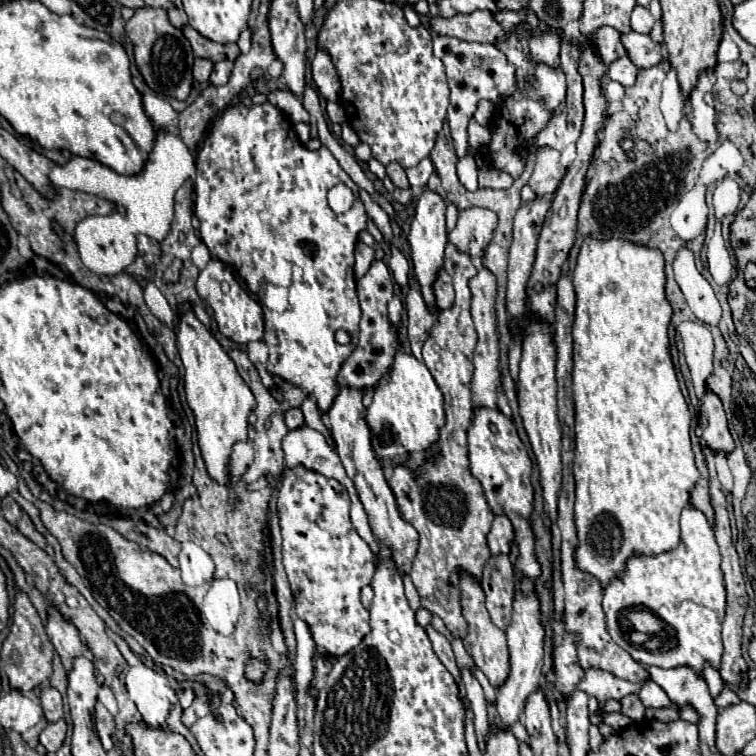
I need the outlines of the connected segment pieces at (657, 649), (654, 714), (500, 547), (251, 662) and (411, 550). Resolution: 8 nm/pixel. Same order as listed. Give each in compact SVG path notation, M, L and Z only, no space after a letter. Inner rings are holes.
M687 505L681 513L681 541L675 549L663 551L659 555L641 555L633 553L625 561L625 571L621 577L615 577L605 587L603 595L603 611L607 619L607 631L611 639L623 647L635 661L657 665L663 669L689 665L697 673L703 671L705 663L711 663L713 667L721 665L723 655L723 643L721 643L721 625L725 617L725 587L723 587L723 571L721 571L721 553L719 545L713 535L713 527L709 525L707 517ZM625 609L647 609L653 613L653 617L659 621L661 629L657 633L639 633L635 629L635 623L631 615L627 615Z
M671 707L671 709L653 709L646 708L645 710L646 719L657 719L659 721L675 721L679 717L677 709Z
M503 513L495 515L491 533L487 537L487 543L491 547L491 553L493 555L499 555L499 553L505 553L507 555L509 549L511 549L511 541L513 541L513 525L511 525L509 517L503 515Z
M249 657L245 661L245 679L259 685L267 673L267 663L259 657Z
M343 387L341 393L337 395L333 407L329 409L327 417L331 421L331 431L333 431L333 437L335 437L335 445L337 445L337 453L339 453L339 459L347 471L347 475L351 477L351 481L355 483L357 487L357 493L359 493L359 499L369 515L369 523L371 523L371 529L373 529L373 535L377 539L381 539L385 545L391 547L393 551L393 561L397 565L397 569L401 573L409 573L411 571L411 563L413 563L413 557L417 553L417 545L419 545L419 535L415 531L413 525L409 525L399 509L397 509L397 501L395 501L395 495L385 479L385 473L383 473L383 467L381 467L381 461L375 457L375 449L371 445L371 429L365 421L365 415L363 415L363 397L365 397L367 389L351 389L351 387Z

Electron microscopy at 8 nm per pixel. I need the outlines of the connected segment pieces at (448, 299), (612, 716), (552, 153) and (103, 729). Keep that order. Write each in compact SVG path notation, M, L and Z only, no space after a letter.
M439 269L437 279L433 283L433 293L435 293L435 303L439 309L449 309L453 305L453 285L451 285L451 277L445 269Z
M607 713L607 715L605 715L605 723L611 725L615 731L621 731L621 729L625 729L627 725L631 725L633 719L629 719L629 717L623 715L623 713Z
M549 147L537 149L535 153L537 153L537 163L535 163L535 171L531 175L529 187L537 197L551 197L563 177L561 165L559 165L561 153Z
M97 703L95 707L95 719L97 719L97 733L101 737L101 743L105 747L105 751L111 751L113 745L113 731L115 731L115 723L109 715L109 711L103 707L103 703Z

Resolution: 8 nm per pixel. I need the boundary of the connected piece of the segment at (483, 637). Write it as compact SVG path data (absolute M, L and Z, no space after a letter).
M459 573L459 597L461 597L461 605L463 605L463 617L467 621L467 637L463 639L465 651L475 659L477 667L487 675L491 685L499 687L509 675L509 649L507 649L505 631L501 631L489 619L487 607L483 601L483 589L481 589L479 581L475 577L471 577L471 573Z

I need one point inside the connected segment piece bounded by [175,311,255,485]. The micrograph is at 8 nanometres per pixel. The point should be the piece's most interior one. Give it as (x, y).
(221, 402)

